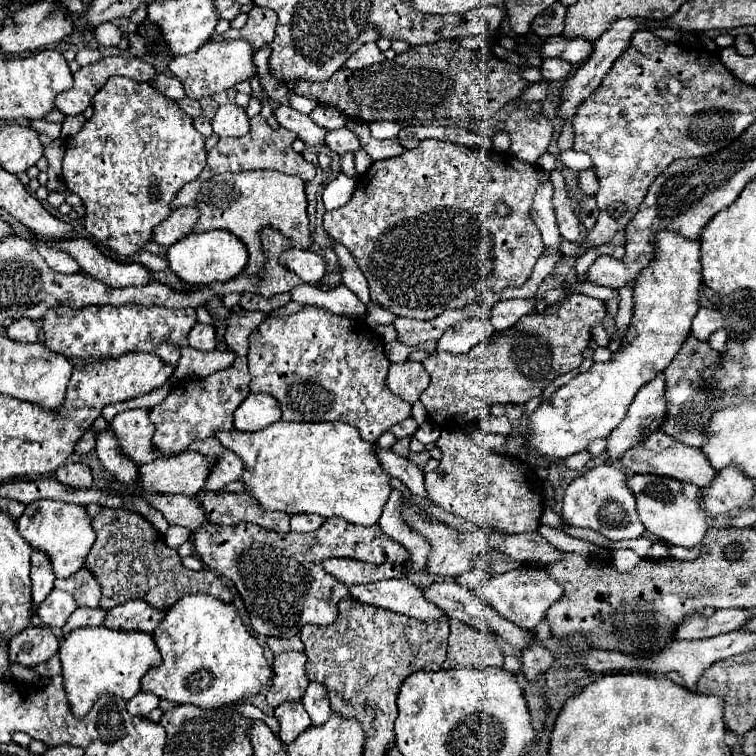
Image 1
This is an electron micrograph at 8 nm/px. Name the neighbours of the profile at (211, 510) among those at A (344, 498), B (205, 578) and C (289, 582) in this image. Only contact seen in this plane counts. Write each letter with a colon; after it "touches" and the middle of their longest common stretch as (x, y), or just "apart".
A: touches (265, 508)
B: apart
C: touches (249, 522)

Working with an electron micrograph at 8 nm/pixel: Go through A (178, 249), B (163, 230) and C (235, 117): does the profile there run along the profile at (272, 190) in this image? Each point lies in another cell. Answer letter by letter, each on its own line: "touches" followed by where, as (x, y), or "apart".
A: touches (234, 236)
B: touches (197, 216)
C: apart

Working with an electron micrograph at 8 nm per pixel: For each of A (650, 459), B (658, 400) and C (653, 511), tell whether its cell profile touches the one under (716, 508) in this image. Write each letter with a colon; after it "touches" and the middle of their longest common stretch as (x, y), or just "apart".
A: touches (712, 481)
B: apart
C: touches (702, 505)

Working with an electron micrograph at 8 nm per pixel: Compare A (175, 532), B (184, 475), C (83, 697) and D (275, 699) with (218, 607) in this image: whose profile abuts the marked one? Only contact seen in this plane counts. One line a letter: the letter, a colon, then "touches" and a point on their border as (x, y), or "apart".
A: apart
B: apart
C: touches (153, 666)
D: touches (270, 679)

